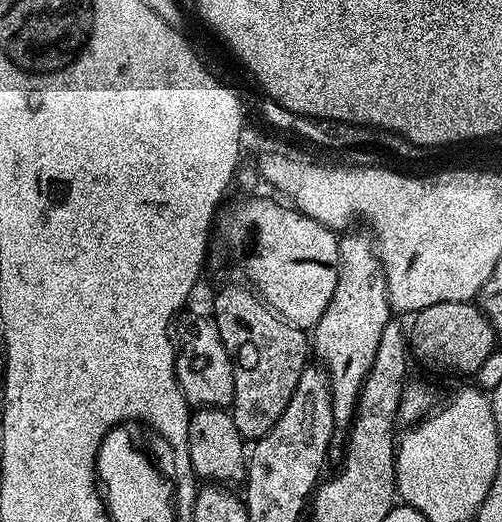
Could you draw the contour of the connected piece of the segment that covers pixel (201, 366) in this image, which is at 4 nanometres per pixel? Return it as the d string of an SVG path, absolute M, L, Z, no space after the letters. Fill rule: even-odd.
M191 314L180 317L173 326L175 344L175 379L192 408L227 408L233 400L233 364L225 344L221 344L221 332L217 332L214 317L198 318Z

